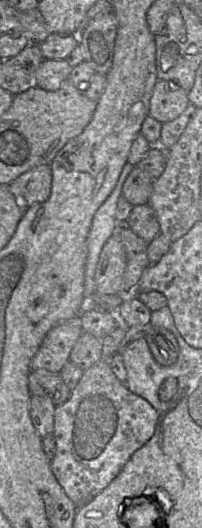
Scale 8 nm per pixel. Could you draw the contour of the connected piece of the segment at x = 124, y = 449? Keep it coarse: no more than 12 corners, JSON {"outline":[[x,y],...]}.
{"outline":[[83,371],[55,407],[51,470],[77,507],[154,435],[160,413]]}

